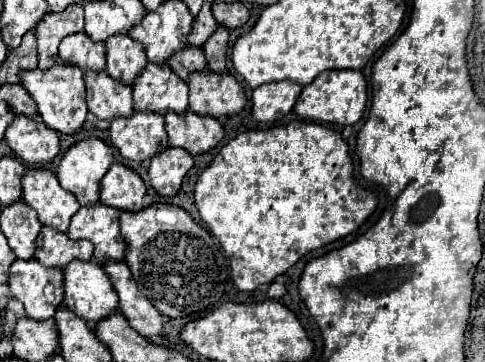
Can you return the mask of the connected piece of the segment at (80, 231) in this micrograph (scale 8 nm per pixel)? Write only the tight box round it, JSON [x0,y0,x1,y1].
[67,202,125,266]

